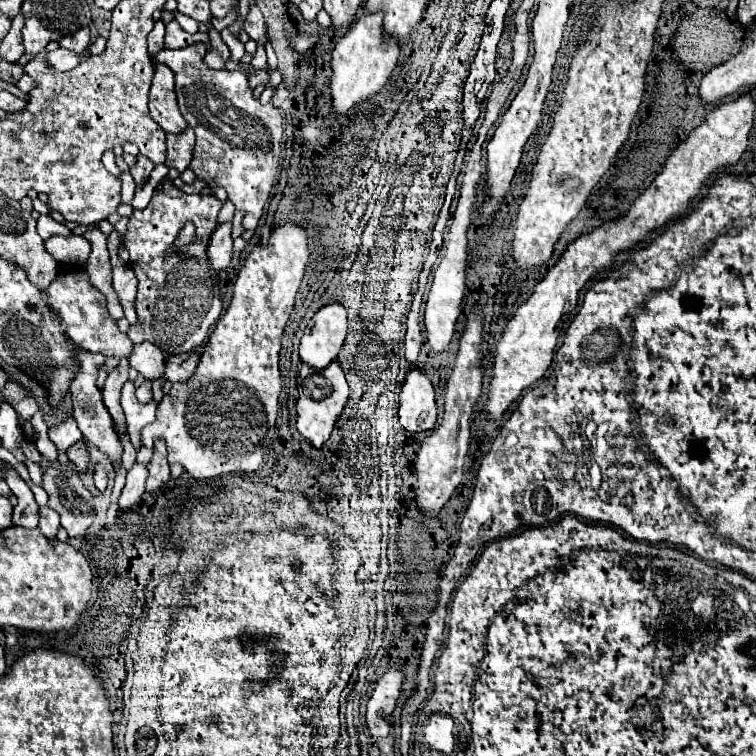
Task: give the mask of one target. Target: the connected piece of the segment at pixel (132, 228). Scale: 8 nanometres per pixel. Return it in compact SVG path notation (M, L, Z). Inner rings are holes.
M164 179L164 189L152 197L150 205L130 215L124 247L130 253L130 267L138 279L136 313L140 321L128 331L128 337L134 343L152 341L166 355L188 353L204 343L210 327L222 313L222 299L216 281L218 275L210 269L206 257L206 245L216 229L220 209L222 203L214 195L188 195L174 187L170 179ZM186 221L196 225L194 245L184 253L166 255L166 249L174 243Z

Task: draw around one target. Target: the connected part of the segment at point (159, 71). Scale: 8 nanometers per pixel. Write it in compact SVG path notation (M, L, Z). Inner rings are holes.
M156 65L150 89L150 117L164 129L164 133L182 133L184 127L188 127L178 109L174 73L166 65Z

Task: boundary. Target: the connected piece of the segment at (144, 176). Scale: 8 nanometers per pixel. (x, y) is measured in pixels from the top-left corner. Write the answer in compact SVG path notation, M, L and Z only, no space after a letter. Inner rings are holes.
M138 155L138 163L136 163L136 167L130 169L130 173L132 173L132 177L134 177L134 181L136 181L138 185L144 185L144 183L148 181L152 169L154 169L154 163L152 163L148 157Z

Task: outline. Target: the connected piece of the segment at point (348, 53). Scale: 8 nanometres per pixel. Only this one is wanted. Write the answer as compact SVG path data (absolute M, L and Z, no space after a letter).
M382 13L362 15L332 51L332 77L330 77L332 109L338 115L346 115L354 105L378 93L386 85L396 63L398 63L398 43L394 39L390 41L382 39Z

